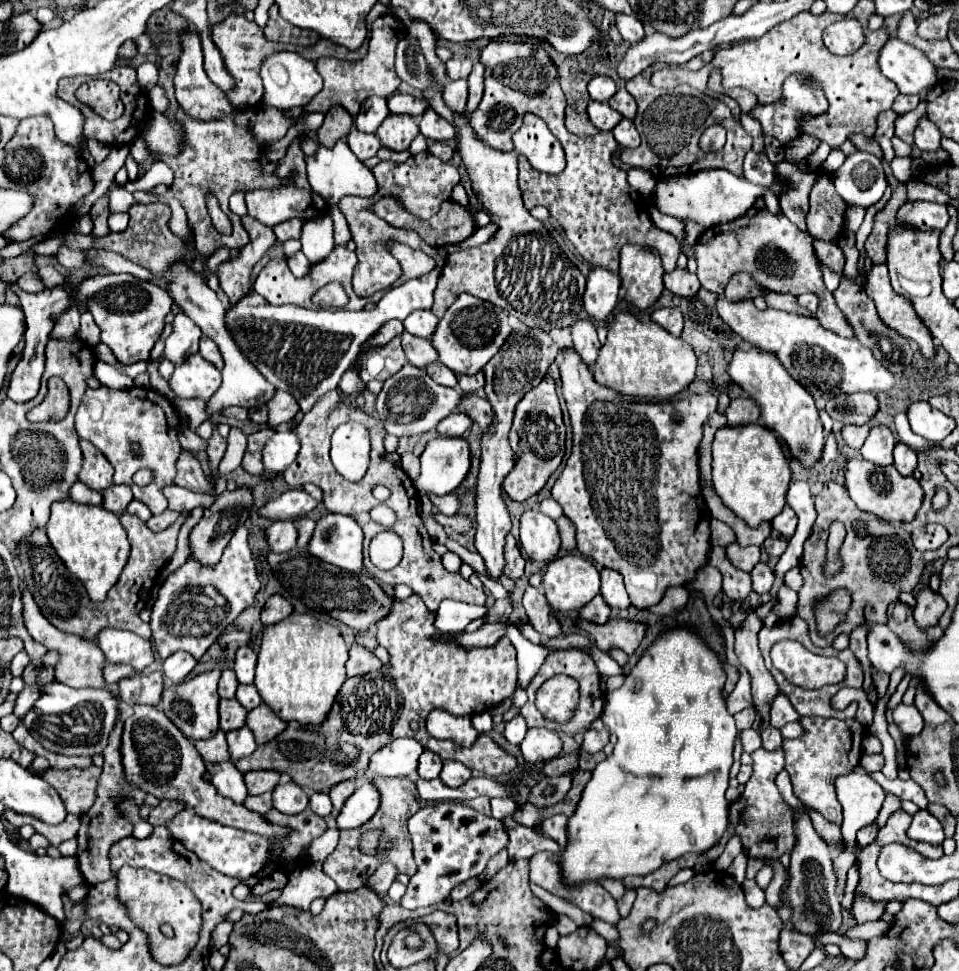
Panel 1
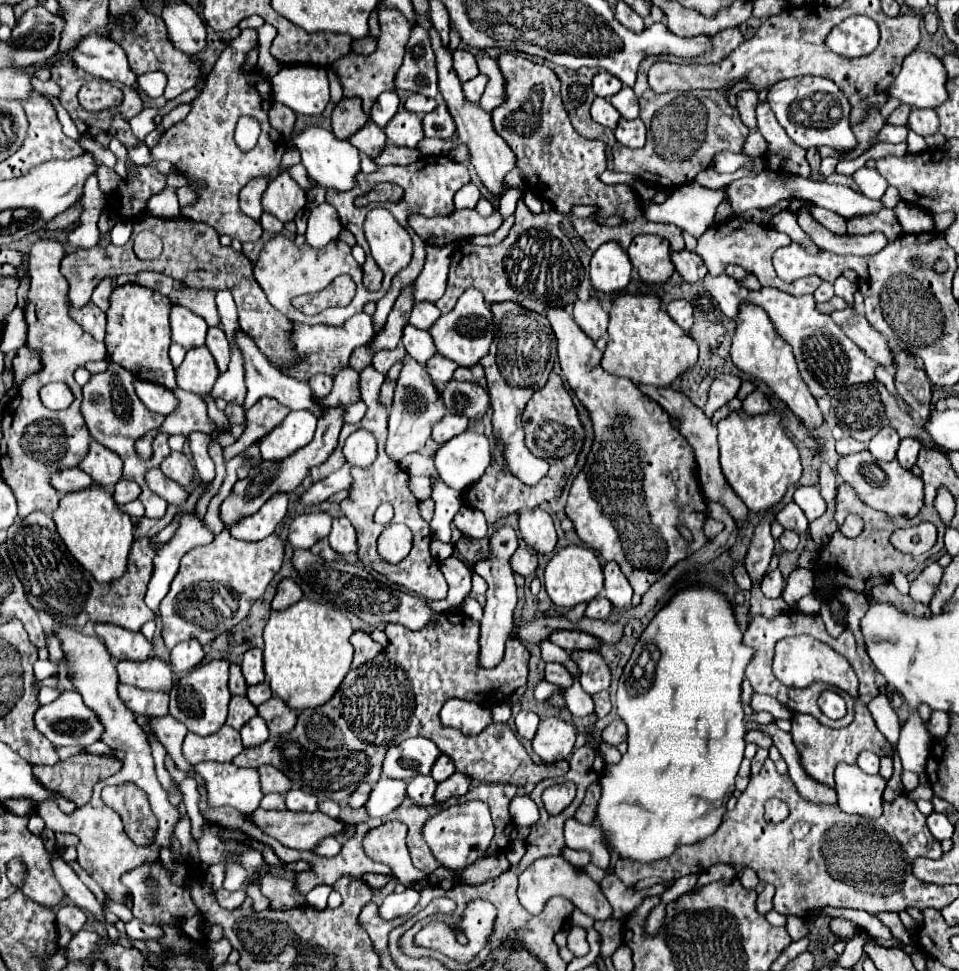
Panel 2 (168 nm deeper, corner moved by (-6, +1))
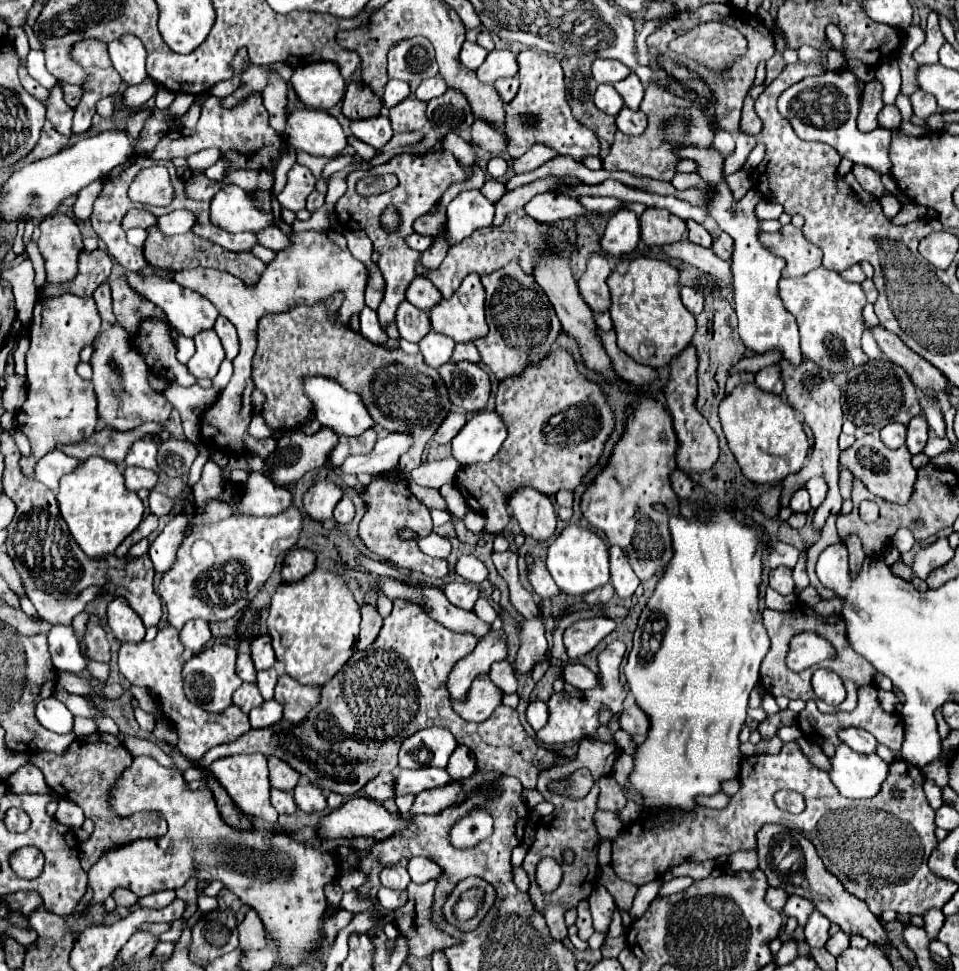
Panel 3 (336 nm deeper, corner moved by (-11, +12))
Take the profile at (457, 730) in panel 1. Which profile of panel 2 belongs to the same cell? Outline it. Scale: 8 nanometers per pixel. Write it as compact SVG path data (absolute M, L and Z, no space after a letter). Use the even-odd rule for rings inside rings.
M448 699L440 711L440 719L446 727L460 729L464 735L478 735L492 723L490 709L466 699Z

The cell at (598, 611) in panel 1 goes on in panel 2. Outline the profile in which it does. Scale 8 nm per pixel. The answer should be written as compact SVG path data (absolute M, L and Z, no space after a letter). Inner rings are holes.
M596 597L588 603L588 609L586 609L586 617L590 619L606 619L612 611L612 603L606 599L606 597Z

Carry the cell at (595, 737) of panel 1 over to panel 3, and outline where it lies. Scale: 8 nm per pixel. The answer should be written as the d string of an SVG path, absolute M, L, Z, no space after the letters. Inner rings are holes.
M631 692L624 700L624 710L619 714L619 728L625 730L627 734L647 734L647 716L645 712L637 706Z

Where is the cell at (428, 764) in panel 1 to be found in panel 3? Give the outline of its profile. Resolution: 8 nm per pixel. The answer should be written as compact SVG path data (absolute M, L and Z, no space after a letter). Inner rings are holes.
M457 746L449 758L447 772L451 774L453 780L463 780L469 778L475 772L475 758L467 746Z

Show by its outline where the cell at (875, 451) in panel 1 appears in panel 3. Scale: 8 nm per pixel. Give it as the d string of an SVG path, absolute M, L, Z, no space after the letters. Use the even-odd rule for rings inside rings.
M891 422L881 428L881 440L887 448L899 448L905 444L905 426L899 422Z

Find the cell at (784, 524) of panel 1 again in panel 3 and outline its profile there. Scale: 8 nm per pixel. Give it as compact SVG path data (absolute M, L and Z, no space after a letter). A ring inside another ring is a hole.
M801 488L801 490L797 490L793 494L793 498L791 498L791 510L793 512L803 512L803 514L807 514L811 510L809 496L807 496L807 490L805 488Z

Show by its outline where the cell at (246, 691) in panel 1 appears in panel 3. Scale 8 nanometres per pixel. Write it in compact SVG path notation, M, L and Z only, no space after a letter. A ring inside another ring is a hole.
M275 668L257 672L257 688L265 700L273 700L273 688L277 684L277 678L279 678L279 674Z

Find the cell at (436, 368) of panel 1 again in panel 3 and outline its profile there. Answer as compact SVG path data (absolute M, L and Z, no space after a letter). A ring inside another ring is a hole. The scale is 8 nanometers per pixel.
M429 332L421 342L419 342L419 348L421 348L421 354L425 358L425 362L431 366L431 368L441 368L443 364L447 364L453 356L453 348L455 348L455 342L443 334L437 334L437 332Z

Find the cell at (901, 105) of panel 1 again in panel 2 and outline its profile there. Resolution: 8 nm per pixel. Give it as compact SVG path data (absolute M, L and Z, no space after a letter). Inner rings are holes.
M900 105L896 111L890 113L886 123L888 125L906 125L908 123L908 113L910 113L910 107L908 105Z

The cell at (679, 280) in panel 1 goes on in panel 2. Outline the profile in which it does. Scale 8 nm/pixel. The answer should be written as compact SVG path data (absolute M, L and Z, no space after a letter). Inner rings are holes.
M676 251L672 253L672 263L676 265L676 271L684 277L684 281L688 283L696 283L702 281L702 277L708 273L706 265L702 263L702 257L690 251Z

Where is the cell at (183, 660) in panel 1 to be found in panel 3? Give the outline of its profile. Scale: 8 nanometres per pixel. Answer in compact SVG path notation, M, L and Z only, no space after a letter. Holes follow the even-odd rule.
M191 620L191 622L187 622L183 626L183 630L179 632L179 638L181 638L181 642L183 642L183 646L187 650L191 650L193 654L197 654L211 640L209 624L205 620Z

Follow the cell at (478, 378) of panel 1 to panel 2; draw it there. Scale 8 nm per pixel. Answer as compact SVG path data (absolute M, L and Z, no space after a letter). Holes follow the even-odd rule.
M458 367L454 371L454 379L458 381L480 381L482 379L482 369L476 367Z

